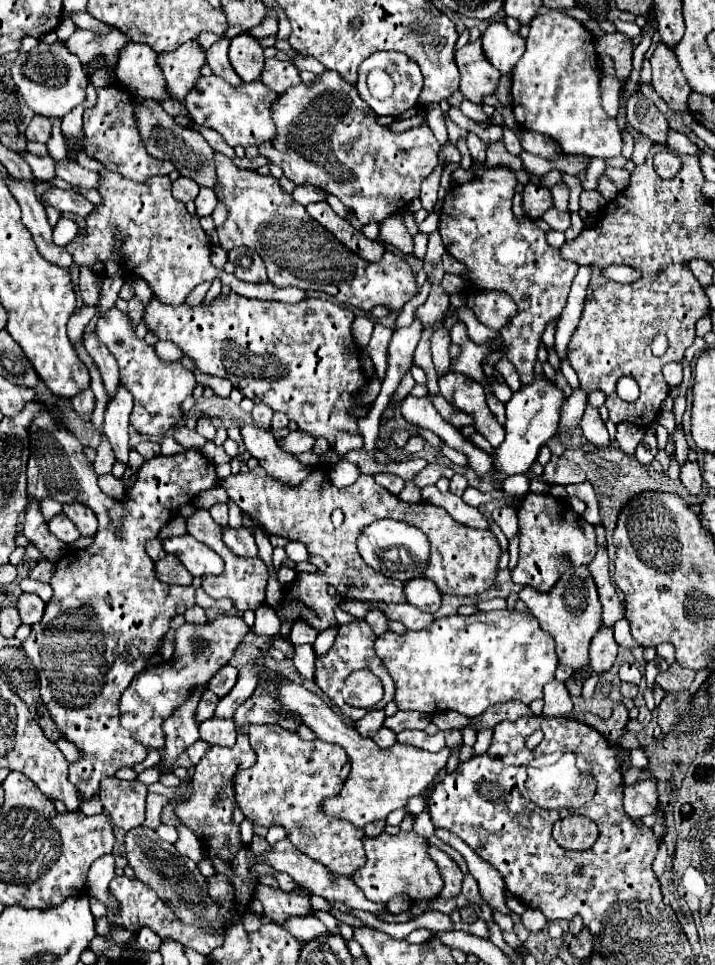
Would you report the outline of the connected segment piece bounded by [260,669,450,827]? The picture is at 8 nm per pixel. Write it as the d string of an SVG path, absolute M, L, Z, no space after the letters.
M270 669L260 673L260 683L266 679L274 679L274 677L282 679L282 683L280 683L282 705L286 709L298 713L304 719L304 723L318 735L318 739L338 743L346 751L348 761L352 765L352 771L344 783L342 793L336 797L328 797L324 801L324 805L322 805L324 813L338 817L338 819L346 819L358 827L364 827L366 823L376 821L376 819L386 819L390 811L406 807L408 797L424 793L428 789L428 785L434 781L434 777L446 767L450 749L430 753L430 751L422 751L418 747L400 745L400 743L396 743L388 749L382 749L372 739L360 737L358 733L354 733L352 727L346 727L338 713L334 713L316 693L308 691L300 683L288 681Z

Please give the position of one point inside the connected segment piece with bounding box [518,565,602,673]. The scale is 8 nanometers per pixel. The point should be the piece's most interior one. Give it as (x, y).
(571, 612)

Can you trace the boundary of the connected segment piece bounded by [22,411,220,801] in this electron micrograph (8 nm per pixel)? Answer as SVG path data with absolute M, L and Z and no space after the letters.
M40 411L30 421L30 459L28 459L28 499L56 499L64 503L82 503L90 507L98 521L98 539L84 549L72 551L64 561L56 563L56 573L50 581L54 597L48 601L42 625L32 625L30 637L24 641L24 651L32 659L40 675L40 695L54 717L58 729L82 751L82 759L70 765L70 783L76 785L82 799L88 801L100 791L100 781L112 777L122 767L134 767L144 761L148 749L134 741L134 737L124 731L118 717L118 697L130 685L130 681L140 673L150 655L154 655L162 643L164 633L170 629L170 619L176 615L176 605L192 607L194 587L176 587L162 585L154 575L154 561L144 551L144 545L150 537L156 537L158 531L178 513L182 503L190 503L200 491L212 489L220 483L216 475L216 465L206 459L200 449L186 449L176 455L156 455L144 463L138 471L138 479L132 489L126 491L124 499L114 501L102 493L96 483L96 473L92 463L84 455L82 443L74 437L72 431L62 427L50 413Z

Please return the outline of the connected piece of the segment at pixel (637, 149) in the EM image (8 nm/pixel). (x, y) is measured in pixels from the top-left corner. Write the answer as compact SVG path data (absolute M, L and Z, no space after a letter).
M640 135L640 139L638 139L636 145L634 145L632 161L634 161L636 165L642 165L644 159L646 159L646 155L648 155L648 151L650 151L650 147L652 147L652 141L650 141L646 135Z

